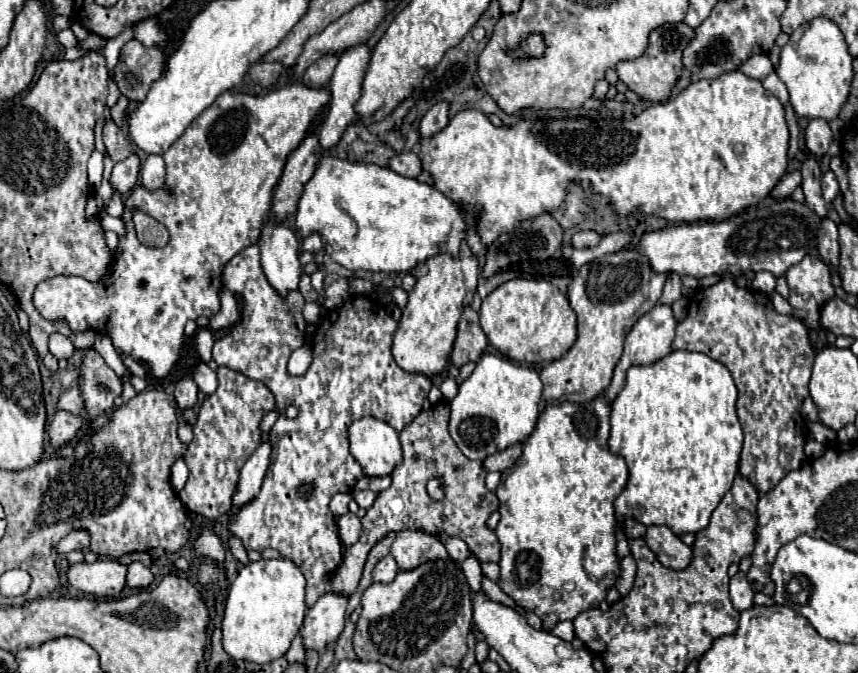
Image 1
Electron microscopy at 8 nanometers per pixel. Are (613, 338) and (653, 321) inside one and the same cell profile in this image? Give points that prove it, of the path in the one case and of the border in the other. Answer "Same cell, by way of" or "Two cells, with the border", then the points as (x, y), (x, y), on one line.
Two cells, with the border (604, 394), (606, 388), (609, 388), (611, 384), (615, 367), (623, 354), (626, 336), (631, 332), (634, 324), (645, 313), (649, 313), (659, 302)

